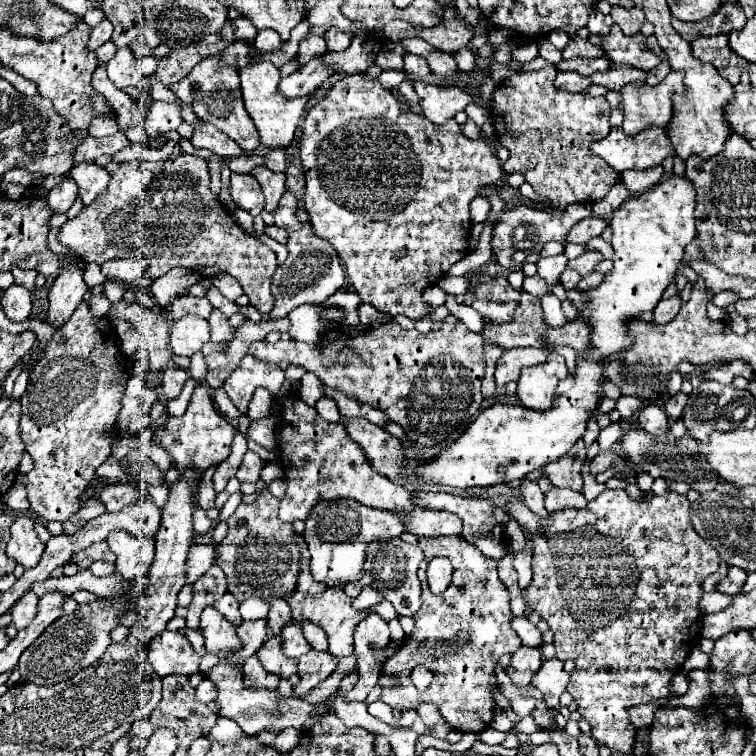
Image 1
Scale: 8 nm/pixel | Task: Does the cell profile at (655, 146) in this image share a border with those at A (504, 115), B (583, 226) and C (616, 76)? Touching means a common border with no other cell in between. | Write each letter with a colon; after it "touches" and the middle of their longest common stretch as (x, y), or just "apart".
A: touches (600, 156)
B: apart
C: apart

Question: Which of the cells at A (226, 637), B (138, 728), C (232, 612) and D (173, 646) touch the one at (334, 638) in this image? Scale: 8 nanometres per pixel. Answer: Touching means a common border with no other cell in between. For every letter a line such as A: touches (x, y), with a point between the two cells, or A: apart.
A: apart
B: apart
C: apart
D: apart

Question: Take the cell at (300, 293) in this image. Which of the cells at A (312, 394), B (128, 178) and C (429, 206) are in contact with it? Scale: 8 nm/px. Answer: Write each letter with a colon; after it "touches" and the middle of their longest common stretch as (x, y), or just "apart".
A: apart
B: touches (270, 289)
C: touches (335, 252)

